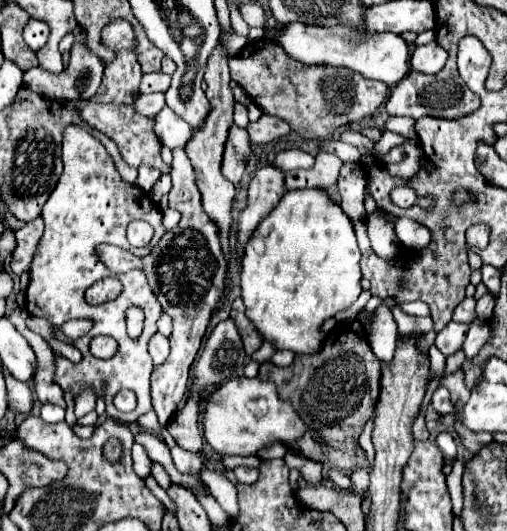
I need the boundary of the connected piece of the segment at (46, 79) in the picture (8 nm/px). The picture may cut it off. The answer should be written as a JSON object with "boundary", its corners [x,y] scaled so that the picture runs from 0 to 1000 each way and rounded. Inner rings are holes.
{"boundary":[[[158,49],[146,53],[146,68],[150,68],[150,79],[142,87],[142,105],[138,105],[138,117],[134,117],[134,128],[118,139],[103,139],[87,128],[59,128],[55,136],[47,136],[47,162],[59,166],[63,173],[87,181],[91,188],[174,188],[189,177],[193,162],[197,162],[197,151],[201,151],[201,136],[205,136],[205,121],[197,117],[197,109],[189,109],[185,102],[174,98],[170,87],[170,75],[166,75],[166,60]]]}

